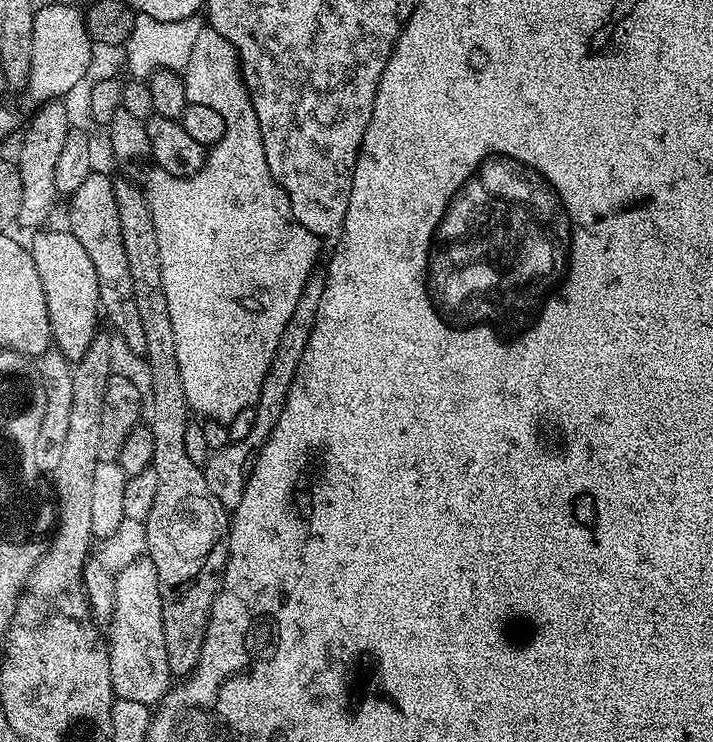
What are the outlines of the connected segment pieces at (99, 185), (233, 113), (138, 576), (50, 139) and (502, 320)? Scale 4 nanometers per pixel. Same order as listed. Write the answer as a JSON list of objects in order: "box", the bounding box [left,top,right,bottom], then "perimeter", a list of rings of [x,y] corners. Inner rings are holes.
[{"box":[67,170,146,354],"perimeter":[[[93,170],[74,190],[68,204],[68,224],[67,227],[82,242],[82,247],[86,250],[86,255],[90,257],[90,263],[94,265],[94,270],[98,273],[98,298],[100,299],[100,310],[105,321],[112,323],[112,328],[124,339],[124,344],[130,351],[142,354],[146,350],[146,334],[142,331],[142,322],[138,319],[138,309],[134,307],[134,286],[130,282],[130,262],[126,262],[126,246],[122,246],[122,226],[118,224],[118,206],[114,202],[114,188],[112,186],[113,177],[107,176],[100,170]]]},{"box":[142,26,321,420],"perimeter":[[[206,26],[194,41],[194,54],[190,54],[190,62],[183,70],[184,85],[189,90],[200,88],[199,103],[214,106],[218,114],[226,122],[226,130],[217,144],[207,149],[204,165],[198,174],[193,176],[175,176],[159,170],[152,170],[148,181],[142,184],[144,197],[150,206],[150,218],[154,218],[154,234],[158,234],[158,262],[162,262],[162,290],[166,294],[166,306],[170,308],[170,318],[174,326],[174,354],[178,360],[178,374],[182,380],[182,390],[186,394],[186,402],[197,417],[204,420],[223,420],[234,418],[238,410],[253,407],[260,397],[262,382],[270,370],[270,362],[274,358],[274,350],[278,350],[278,340],[282,338],[282,330],[286,330],[286,322],[290,322],[290,314],[294,314],[294,306],[298,306],[298,298],[306,286],[308,277],[317,267],[316,259],[320,256],[321,237],[314,235],[306,226],[302,226],[294,218],[294,210],[290,206],[290,198],[282,190],[282,186],[270,174],[270,166],[266,162],[266,150],[262,146],[262,130],[258,126],[258,118],[254,114],[254,106],[250,102],[250,94],[240,75],[240,59],[236,56],[234,46]]]},{"box":[106,555,170,705],"perimeter":[[[148,555],[138,557],[130,566],[115,573],[114,606],[106,627],[113,697],[126,702],[159,705],[170,687],[170,673],[166,662],[166,634],[162,630],[158,574]]]},{"box":[18,102,70,230],"perimeter":[[[44,102],[32,116],[28,129],[24,132],[24,141],[20,144],[18,163],[22,174],[22,210],[19,223],[31,230],[39,229],[48,220],[52,207],[58,201],[58,193],[54,186],[54,166],[58,166],[58,153],[66,142],[66,134],[70,131],[67,112],[63,103]]]},{"box":[428,148,576,364],"perimeter":[[[503,148],[503,149],[502,149],[502,150],[498,150],[498,151],[495,151],[495,152],[494,152],[494,154],[492,154],[492,153],[491,153],[491,152],[484,152],[484,156],[480,156],[480,160],[476,160],[476,164],[472,164],[472,168],[468,168],[468,176],[464,176],[464,180],[460,180],[460,184],[456,184],[456,188],[455,188],[455,190],[454,190],[454,191],[453,191],[453,197],[452,197],[452,198],[451,198],[451,204],[449,204],[449,205],[448,205],[448,209],[447,209],[447,210],[446,210],[446,214],[445,214],[445,215],[444,215],[444,217],[443,217],[443,218],[441,218],[441,219],[440,219],[440,227],[439,227],[439,229],[438,229],[438,231],[437,231],[437,233],[436,233],[436,235],[435,235],[435,237],[434,237],[434,239],[433,239],[433,242],[432,242],[432,251],[431,251],[431,253],[430,253],[430,255],[429,255],[429,258],[428,258],[428,296],[429,296],[429,297],[430,297],[430,299],[431,299],[431,300],[432,300],[432,304],[433,304],[433,305],[434,305],[434,307],[436,307],[436,316],[437,316],[437,317],[438,317],[438,318],[442,318],[442,322],[443,322],[443,324],[444,324],[444,328],[448,328],[448,332],[492,332],[492,364],[516,364],[516,344],[520,344],[520,340],[524,340],[524,336],[528,336],[528,332],[536,332],[536,324],[540,324],[540,320],[544,320],[544,312],[548,312],[548,304],[552,304],[552,300],[560,300],[560,292],[564,292],[564,287],[566,287],[566,286],[567,286],[567,285],[568,285],[568,284],[569,284],[569,282],[571,282],[571,281],[572,281],[572,260],[576,260],[576,220],[572,220],[572,212],[568,212],[568,200],[564,200],[564,196],[560,196],[560,188],[556,188],[556,184],[552,184],[552,180],[548,180],[548,176],[544,176],[544,172],[540,172],[540,168],[539,168],[539,166],[537,166],[537,164],[528,164],[528,160],[523,160],[523,159],[522,159],[522,158],[521,158],[521,156],[512,156],[512,152],[508,152],[508,151],[506,151],[506,150],[505,150],[505,148]]]}]

